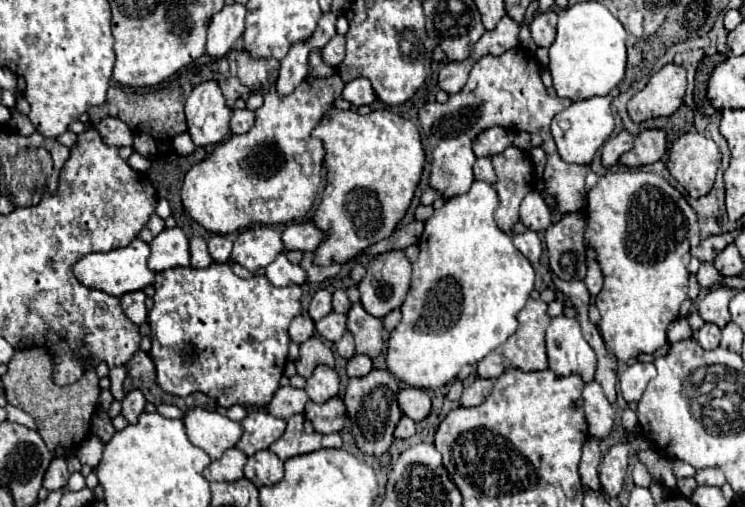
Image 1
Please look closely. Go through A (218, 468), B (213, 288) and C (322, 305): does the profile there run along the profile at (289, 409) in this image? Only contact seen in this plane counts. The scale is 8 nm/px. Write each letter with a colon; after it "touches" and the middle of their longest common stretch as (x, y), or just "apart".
A: apart
B: touches (272, 397)
C: apart

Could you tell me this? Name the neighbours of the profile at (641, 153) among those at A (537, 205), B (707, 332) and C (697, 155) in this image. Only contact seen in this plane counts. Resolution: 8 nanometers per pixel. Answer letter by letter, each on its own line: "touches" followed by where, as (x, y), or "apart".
A: apart
B: apart
C: touches (667, 152)

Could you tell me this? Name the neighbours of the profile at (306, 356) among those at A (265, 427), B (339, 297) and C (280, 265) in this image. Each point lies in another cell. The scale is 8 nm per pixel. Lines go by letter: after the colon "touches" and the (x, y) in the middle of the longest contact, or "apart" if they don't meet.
A: apart
B: apart
C: apart

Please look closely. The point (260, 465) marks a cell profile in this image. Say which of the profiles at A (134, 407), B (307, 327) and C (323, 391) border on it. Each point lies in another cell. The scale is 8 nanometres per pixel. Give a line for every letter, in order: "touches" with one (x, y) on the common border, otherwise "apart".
A: apart
B: apart
C: apart

